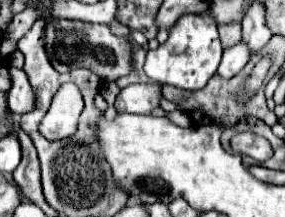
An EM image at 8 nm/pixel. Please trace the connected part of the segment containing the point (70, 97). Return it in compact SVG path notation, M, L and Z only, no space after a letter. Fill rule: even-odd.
M74 83L62 85L56 91L48 113L40 123L40 133L46 135L46 139L50 141L58 141L74 135L82 107L84 107L84 101L78 87Z

